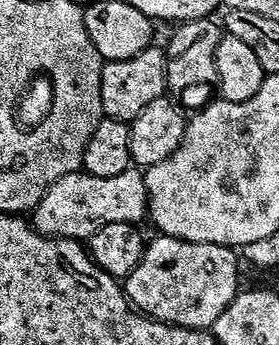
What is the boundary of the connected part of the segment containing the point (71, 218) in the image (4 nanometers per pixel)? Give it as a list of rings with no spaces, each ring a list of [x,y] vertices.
[[[138,167],[126,168],[121,174],[115,174],[110,178],[98,177],[82,170],[70,172],[61,178],[57,178],[57,182],[49,185],[45,190],[45,194],[33,209],[33,215],[35,215],[33,226],[47,236],[55,236],[55,228],[63,228],[63,236],[71,239],[87,240],[97,229],[109,225],[111,222],[140,223],[141,218],[144,219],[148,213],[147,202],[147,187],[144,184],[143,172]]]

